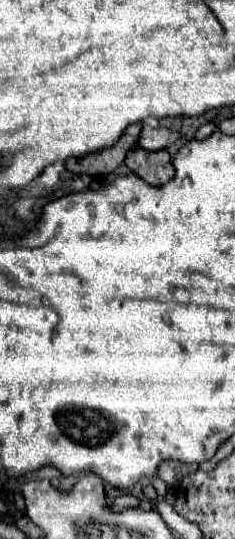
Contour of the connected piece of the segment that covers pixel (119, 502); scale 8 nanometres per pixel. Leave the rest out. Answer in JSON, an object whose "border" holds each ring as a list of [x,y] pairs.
{"border":[[[121,495],[121,497],[115,497],[111,509],[121,511],[121,509],[127,509],[127,507],[139,507],[139,499],[133,497],[133,495]]]}

